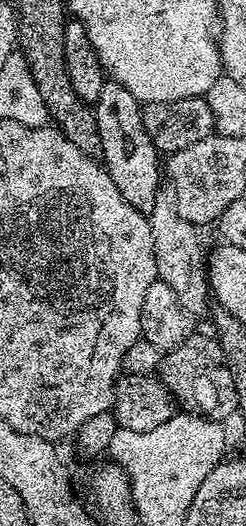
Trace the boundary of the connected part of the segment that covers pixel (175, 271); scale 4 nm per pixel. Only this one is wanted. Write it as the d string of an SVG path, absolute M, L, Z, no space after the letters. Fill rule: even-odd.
M161 190L153 210L149 214L151 233L153 234L153 254L157 262L157 277L170 286L173 294L183 303L188 317L196 318L207 308L207 300L212 295L208 284L208 257L203 252L203 240L199 237L200 229L189 223L177 210L175 193Z

